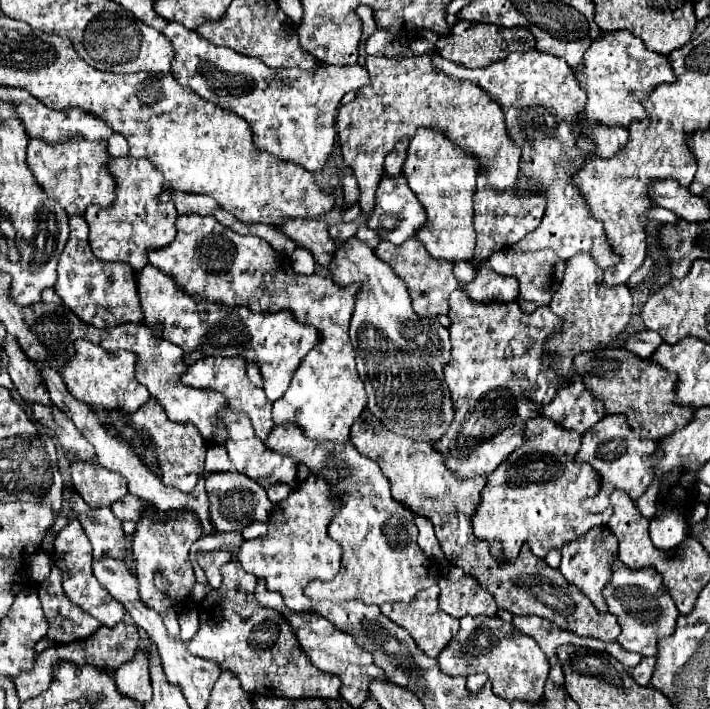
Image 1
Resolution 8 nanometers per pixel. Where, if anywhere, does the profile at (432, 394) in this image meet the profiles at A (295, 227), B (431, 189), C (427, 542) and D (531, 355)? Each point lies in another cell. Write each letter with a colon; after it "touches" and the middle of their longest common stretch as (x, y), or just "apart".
A: touches (332, 259)
B: apart
C: apart
D: touches (448, 387)

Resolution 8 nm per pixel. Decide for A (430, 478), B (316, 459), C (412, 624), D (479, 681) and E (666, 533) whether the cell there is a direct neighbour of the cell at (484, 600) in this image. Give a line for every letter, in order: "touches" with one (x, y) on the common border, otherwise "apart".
A: touches (478, 583)
B: touches (437, 576)
C: touches (442, 609)
D: apart
E: apart

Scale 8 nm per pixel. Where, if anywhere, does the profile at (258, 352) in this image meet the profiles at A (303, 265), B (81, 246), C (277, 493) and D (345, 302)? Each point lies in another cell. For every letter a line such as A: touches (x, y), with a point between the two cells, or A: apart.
A: apart
B: touches (139, 300)
C: apart
D: touches (252, 311)

